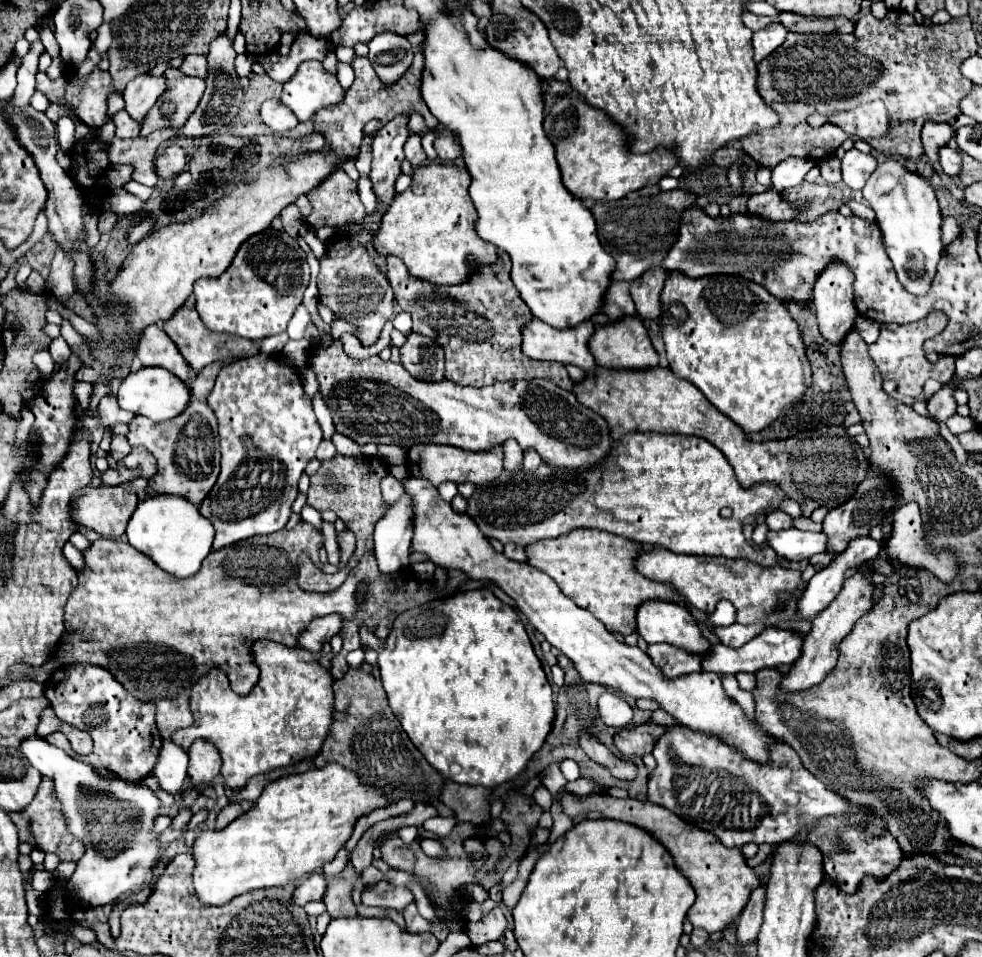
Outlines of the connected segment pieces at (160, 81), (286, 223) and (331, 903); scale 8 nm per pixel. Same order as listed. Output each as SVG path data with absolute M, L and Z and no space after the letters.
M142 74L134 80L128 82L122 98L126 102L126 112L142 122L144 116L148 114L148 110L154 106L154 102L160 98L160 94L166 92L166 78L164 76L150 76L150 74Z
M296 204L286 206L286 208L282 210L282 214L280 214L280 220L282 220L282 226L284 226L282 230L284 230L286 234L298 238L298 230L300 230L300 226L302 226L302 220L300 220L300 212L298 212Z
M328 878L328 892L324 896L324 904L332 918L356 916L356 906L350 898L350 892L352 888L344 878Z

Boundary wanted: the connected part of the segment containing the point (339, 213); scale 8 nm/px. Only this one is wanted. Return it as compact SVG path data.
M340 168L310 192L308 200L314 206L312 216L306 220L312 228L344 226L346 222L356 222L366 216L356 182L352 182Z

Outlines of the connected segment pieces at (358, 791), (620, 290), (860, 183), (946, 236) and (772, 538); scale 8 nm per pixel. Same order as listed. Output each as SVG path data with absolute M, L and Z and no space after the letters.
M336 762L326 764L324 768L310 768L306 772L282 776L274 782L268 782L262 796L254 802L254 806L246 814L230 822L224 830L204 830L196 838L194 842L196 894L204 904L222 906L240 894L278 886L284 882L298 880L306 874L312 874L314 870L320 870L324 864L336 858L338 850L344 848L344 844L348 842L358 818L370 814L372 810L388 806L390 800L386 798L380 786L362 780L358 774L354 774L354 770L346 770Z
M612 282L606 302L604 302L604 314L610 320L622 320L626 316L638 316L634 310L634 300L630 298L630 282Z
M856 148L848 150L842 158L842 178L844 184L852 190L862 190L868 176L874 172L878 160L872 154L864 154Z
M952 216L944 218L944 220L942 220L942 244L944 244L944 246L948 246L954 238L958 238L958 234L960 234L958 220L956 220L956 218L952 218Z
M796 528L768 532L768 546L784 560L808 560L818 552L826 552L826 534L824 532L802 532Z

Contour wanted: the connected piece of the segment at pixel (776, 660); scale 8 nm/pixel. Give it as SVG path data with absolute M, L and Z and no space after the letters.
M770 626L740 648L714 644L710 654L706 654L702 660L702 670L716 674L738 674L738 672L758 672L762 668L776 668L780 664L794 664L796 658L802 654L802 642L804 634L794 630L778 630Z

